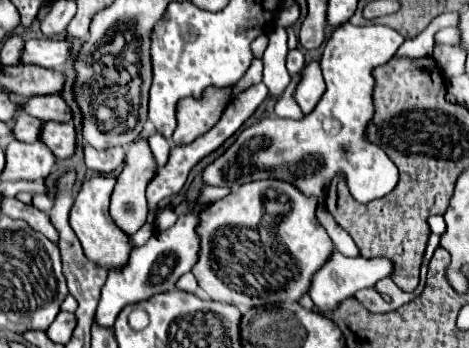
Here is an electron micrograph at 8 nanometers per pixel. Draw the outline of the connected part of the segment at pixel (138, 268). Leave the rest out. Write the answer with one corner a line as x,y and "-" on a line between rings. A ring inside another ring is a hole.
194,200
192,210
188,214
180,214
174,226
170,226
168,230
156,228
154,234
148,238
148,242
130,254
128,266
124,266
122,270
112,270
108,274
108,280
102,288
102,298
96,310
96,322
100,326
112,326
118,312
124,306
146,300
152,294
172,290
178,278
192,270
194,262
198,260
198,250
200,250
200,238
196,232
200,210
202,210
202,204

